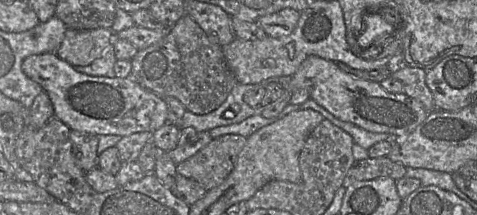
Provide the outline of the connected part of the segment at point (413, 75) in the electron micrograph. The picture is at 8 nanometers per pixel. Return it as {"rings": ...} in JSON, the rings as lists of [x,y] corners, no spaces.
{"rings":[[[394,61],[394,71],[390,74],[390,77],[401,81],[403,84],[403,93],[418,100],[427,111],[432,112],[433,110],[437,110],[434,104],[432,93],[426,85],[426,71],[424,71],[422,68],[408,66],[395,67]]]}

